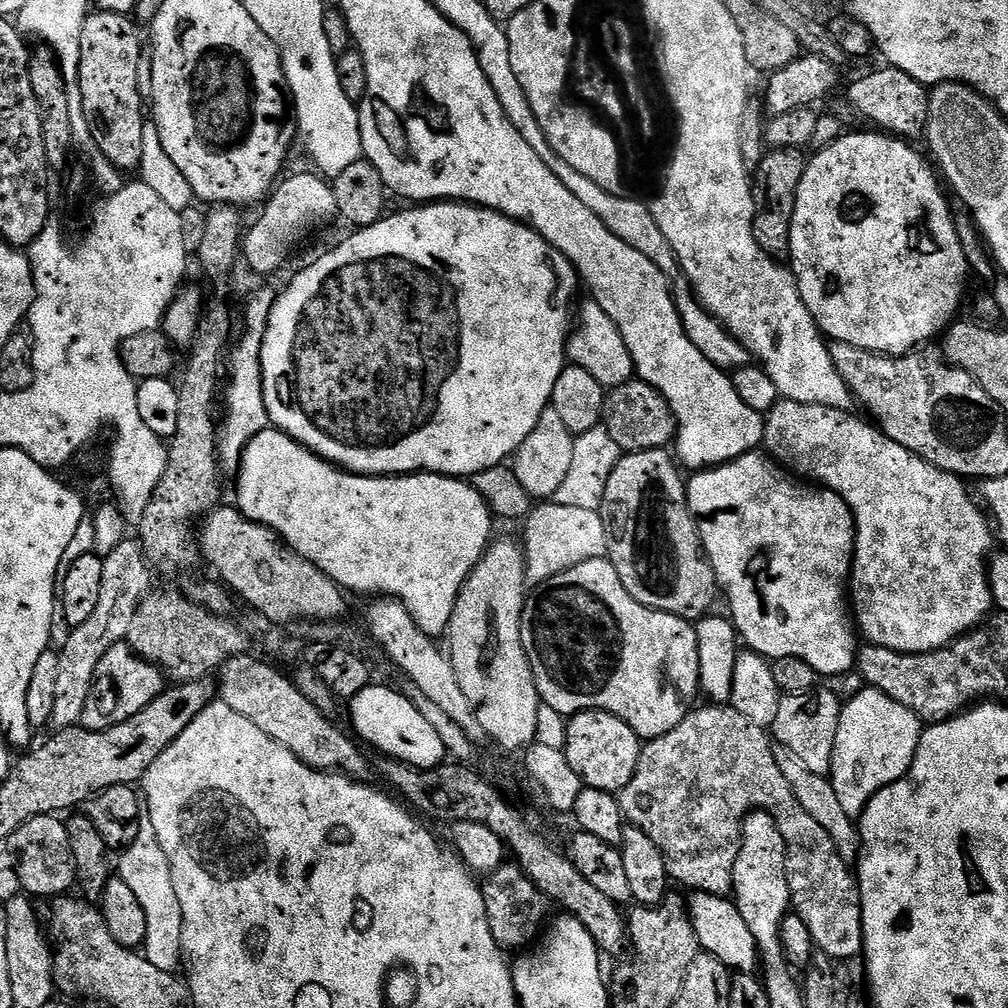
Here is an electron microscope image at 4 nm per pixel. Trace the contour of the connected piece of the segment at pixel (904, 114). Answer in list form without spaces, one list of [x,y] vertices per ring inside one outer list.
[[[883,66],[877,72],[860,76],[848,88],[847,103],[853,113],[865,116],[869,125],[909,142],[923,137],[928,130],[929,89],[919,84],[910,74],[891,66]]]

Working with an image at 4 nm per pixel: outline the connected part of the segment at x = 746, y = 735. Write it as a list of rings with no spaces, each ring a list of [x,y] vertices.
[[[709,703],[708,708],[693,707],[670,734],[647,741],[640,749],[638,770],[634,778],[618,793],[620,809],[631,827],[642,829],[662,850],[668,875],[673,881],[685,884],[688,890],[728,896],[733,891],[734,862],[738,862],[740,831],[750,812],[768,812],[788,847],[788,885],[792,895],[791,907],[795,915],[806,922],[812,941],[836,962],[850,962],[864,951],[864,907],[860,905],[860,890],[853,869],[838,854],[838,846],[806,814],[802,802],[794,798],[790,782],[786,782],[774,758],[774,744],[769,733],[759,728],[750,718],[738,714],[728,704]]]

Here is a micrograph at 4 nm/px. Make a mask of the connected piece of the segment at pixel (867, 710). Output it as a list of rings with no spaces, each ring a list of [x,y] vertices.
[[[861,687],[861,692],[840,710],[838,738],[834,738],[834,754],[830,779],[842,810],[859,818],[864,807],[878,790],[898,782],[910,770],[920,745],[922,721],[877,688]]]

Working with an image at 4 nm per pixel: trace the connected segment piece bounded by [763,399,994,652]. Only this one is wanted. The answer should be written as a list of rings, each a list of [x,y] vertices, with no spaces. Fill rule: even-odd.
[[[781,399],[780,403],[773,406],[766,414],[763,447],[766,449],[767,455],[787,469],[789,473],[800,478],[807,478],[812,482],[820,479],[819,483],[823,487],[838,493],[846,502],[846,506],[850,506],[852,517],[856,523],[856,549],[852,555],[850,573],[850,604],[854,609],[854,620],[863,639],[865,636],[864,640],[868,644],[877,644],[899,652],[933,652],[944,648],[953,640],[959,640],[961,636],[971,632],[973,628],[980,627],[985,620],[989,619],[990,613],[993,611],[994,603],[986,571],[986,561],[993,551],[993,525],[990,523],[985,509],[975,499],[972,501],[968,497],[968,488],[964,485],[967,483],[961,477],[955,476],[952,472],[944,472],[938,466],[926,462],[918,454],[906,450],[906,446],[898,446],[898,442],[894,442],[886,433],[881,432],[875,423],[869,422],[867,419],[864,419],[865,421],[859,420],[858,417],[851,416],[852,414],[851,411],[842,408],[810,406],[802,402]]]

